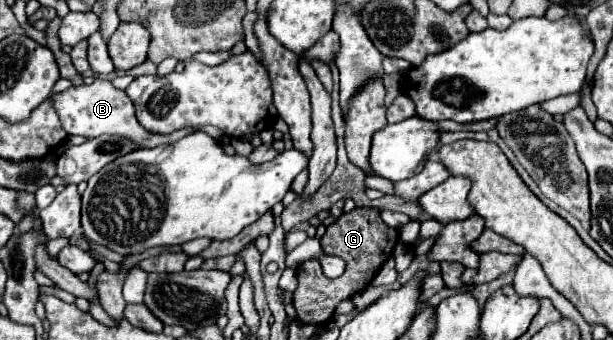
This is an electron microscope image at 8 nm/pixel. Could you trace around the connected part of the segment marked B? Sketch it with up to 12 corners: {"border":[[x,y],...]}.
{"border":[[107,79],[53,93],[69,135],[121,135],[143,147],[193,133],[145,131]]}

